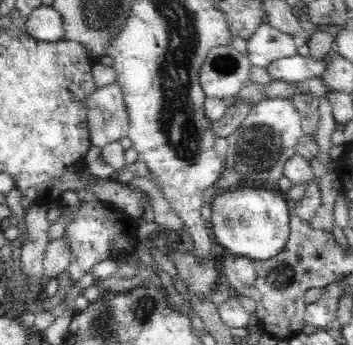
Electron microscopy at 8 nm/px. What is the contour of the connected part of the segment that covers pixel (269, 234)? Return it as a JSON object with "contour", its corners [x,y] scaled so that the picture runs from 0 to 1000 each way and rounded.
{"contour":[[[745,542],[660,545],[660,557],[615,557],[598,586],[598,649],[609,701],[635,713],[646,733],[677,739],[717,754],[748,757],[790,736],[813,707],[822,681],[822,603],[824,588],[788,548]]]}

